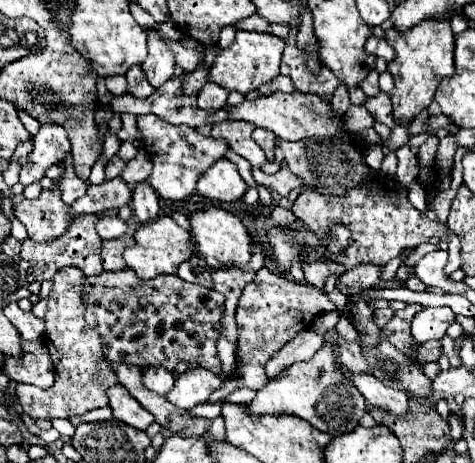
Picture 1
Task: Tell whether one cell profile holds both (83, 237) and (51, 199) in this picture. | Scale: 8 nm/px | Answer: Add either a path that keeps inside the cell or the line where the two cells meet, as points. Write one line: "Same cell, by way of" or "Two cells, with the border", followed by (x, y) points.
Two cells, with the border (28, 237), (36, 242), (56, 239), (63, 233), (67, 233), (73, 219)

